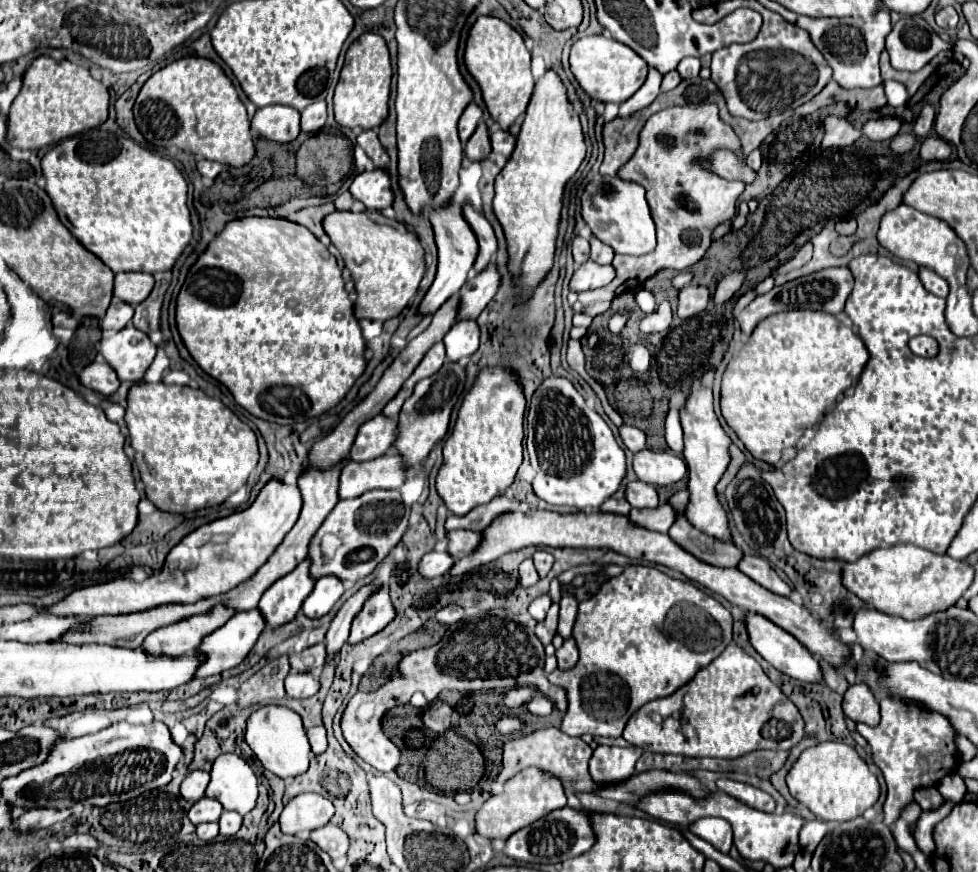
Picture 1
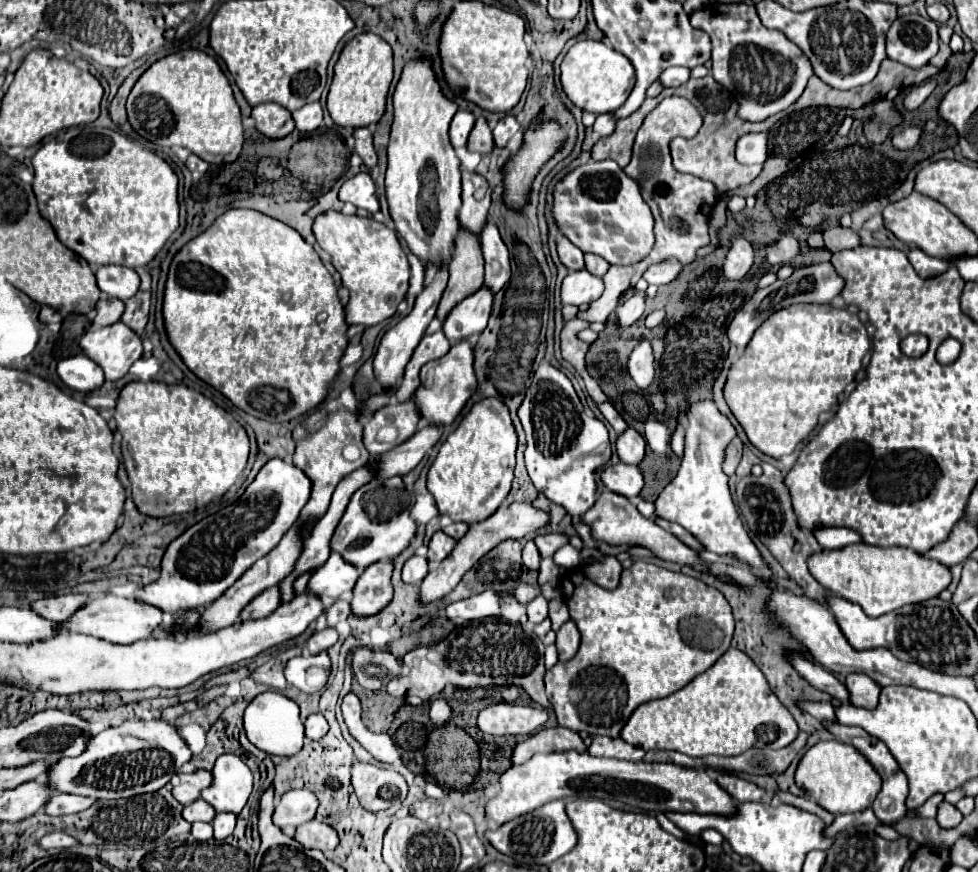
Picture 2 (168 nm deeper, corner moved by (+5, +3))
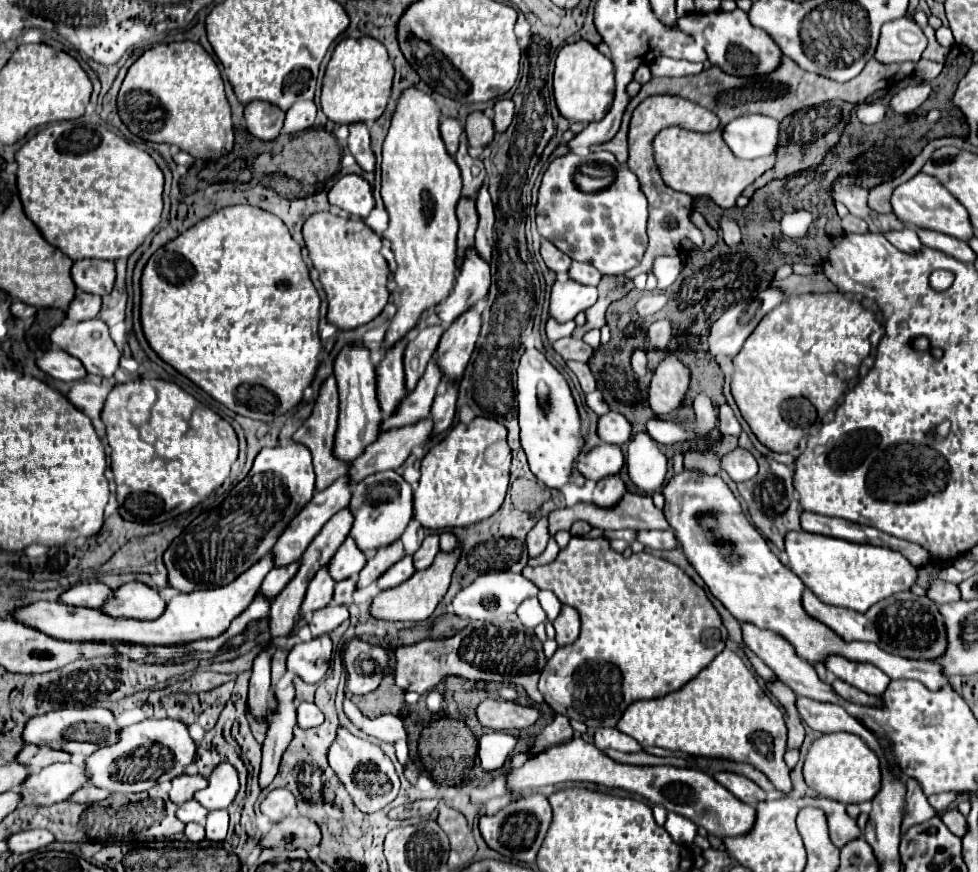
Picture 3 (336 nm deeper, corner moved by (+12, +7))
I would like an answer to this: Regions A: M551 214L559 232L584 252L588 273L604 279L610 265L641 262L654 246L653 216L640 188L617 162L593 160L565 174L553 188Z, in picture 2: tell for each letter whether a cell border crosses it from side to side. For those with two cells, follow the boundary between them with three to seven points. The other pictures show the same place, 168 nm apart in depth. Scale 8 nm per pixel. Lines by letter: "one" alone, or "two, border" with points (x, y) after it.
A: two, border (584, 253), (588, 252), (602, 257), (609, 265)

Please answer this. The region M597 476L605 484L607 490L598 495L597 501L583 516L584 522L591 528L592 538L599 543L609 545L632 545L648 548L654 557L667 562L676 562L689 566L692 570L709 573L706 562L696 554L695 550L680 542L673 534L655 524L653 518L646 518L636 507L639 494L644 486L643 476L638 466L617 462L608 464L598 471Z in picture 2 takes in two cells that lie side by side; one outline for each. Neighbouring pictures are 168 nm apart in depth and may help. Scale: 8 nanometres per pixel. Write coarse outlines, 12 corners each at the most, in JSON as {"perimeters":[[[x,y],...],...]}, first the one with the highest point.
{"perimeters":[[[617,462],[598,471],[610,492],[637,501],[644,486],[638,466]],[[601,492],[583,519],[599,543],[645,547],[709,573],[695,550],[646,518]]]}

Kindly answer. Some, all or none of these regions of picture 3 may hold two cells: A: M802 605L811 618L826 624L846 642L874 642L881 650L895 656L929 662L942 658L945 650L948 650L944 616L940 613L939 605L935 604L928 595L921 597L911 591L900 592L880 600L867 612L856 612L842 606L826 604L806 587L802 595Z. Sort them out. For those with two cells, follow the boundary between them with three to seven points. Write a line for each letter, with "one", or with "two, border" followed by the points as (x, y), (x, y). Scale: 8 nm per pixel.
A: one

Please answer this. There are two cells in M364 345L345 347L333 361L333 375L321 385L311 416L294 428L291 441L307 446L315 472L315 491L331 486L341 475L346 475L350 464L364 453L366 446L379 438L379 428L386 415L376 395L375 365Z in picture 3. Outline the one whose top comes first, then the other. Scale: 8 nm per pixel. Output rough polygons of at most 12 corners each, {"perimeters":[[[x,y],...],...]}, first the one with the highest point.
{"perimeters":[[[364,345],[333,361],[339,417],[333,455],[351,464],[386,415]],[[334,375],[323,382],[311,416],[291,441],[307,446],[315,491],[346,475],[333,455],[339,417]]]}

